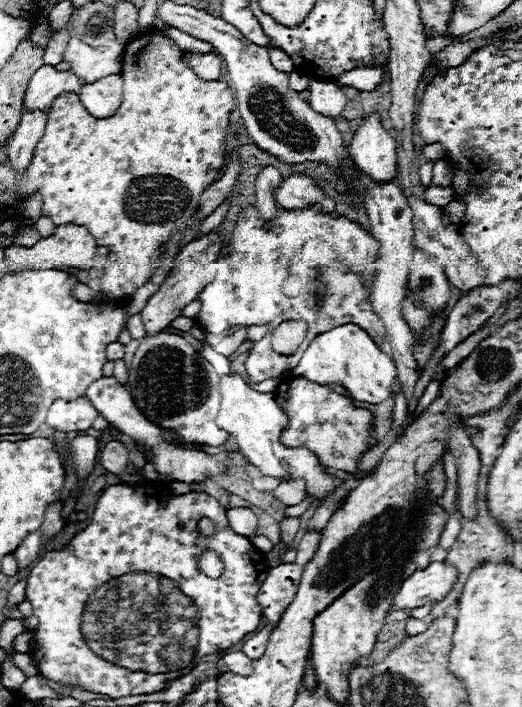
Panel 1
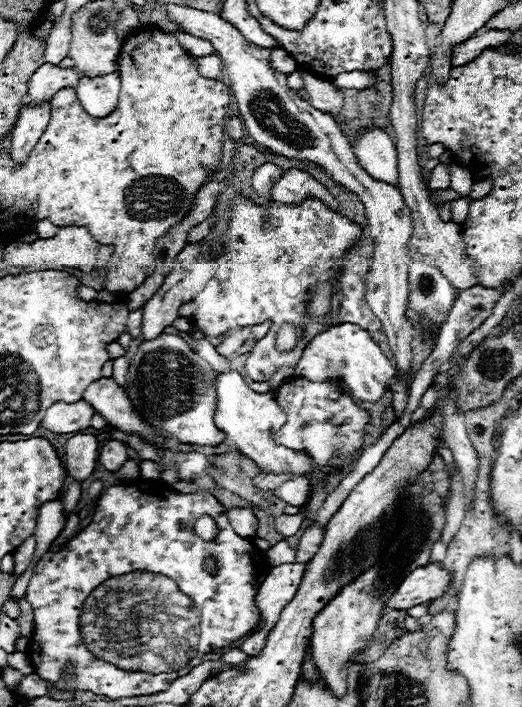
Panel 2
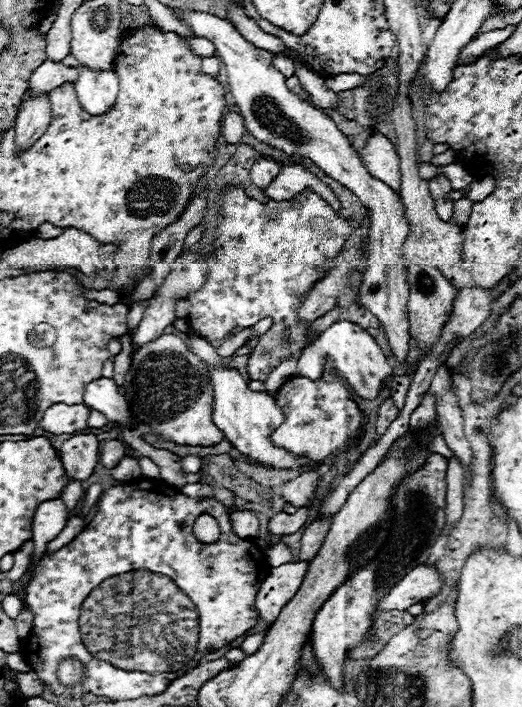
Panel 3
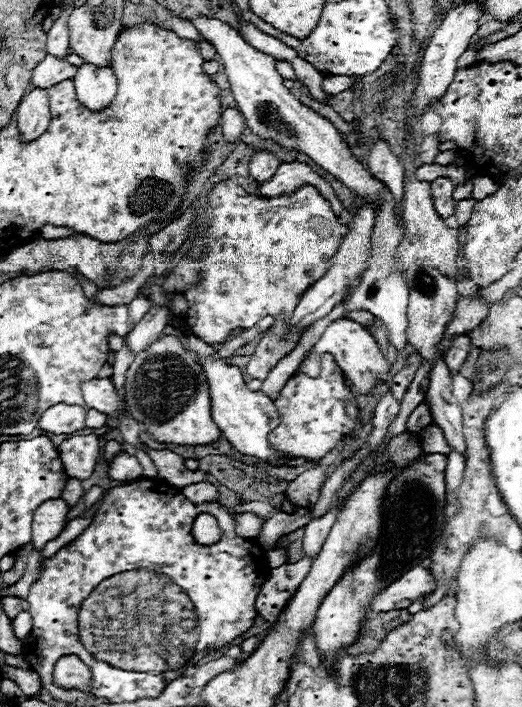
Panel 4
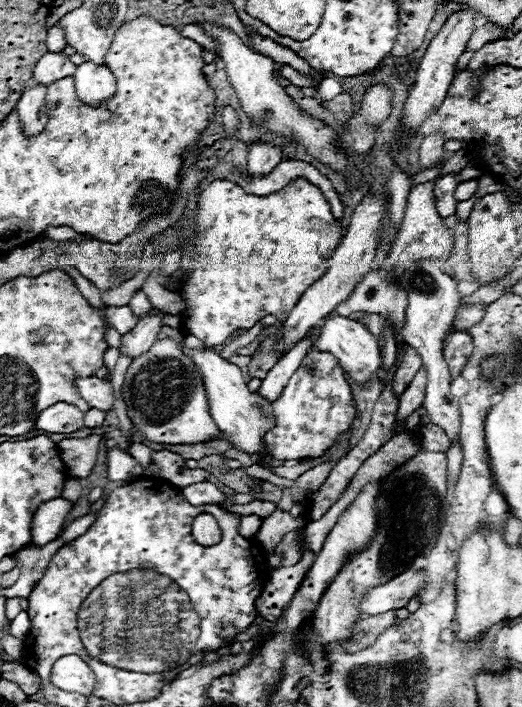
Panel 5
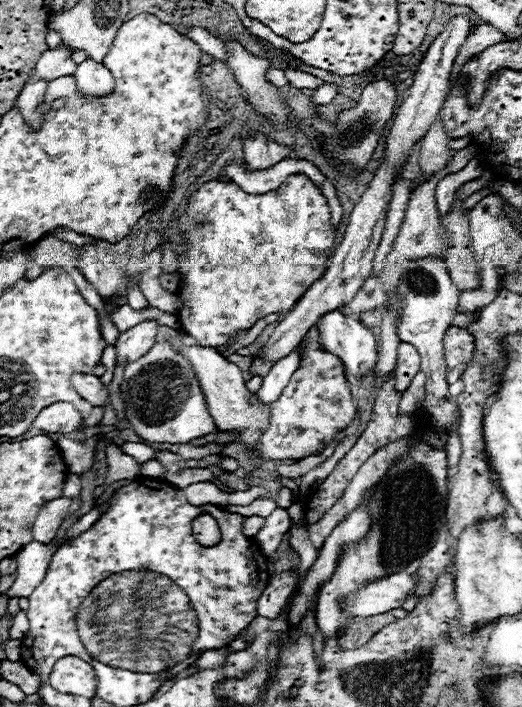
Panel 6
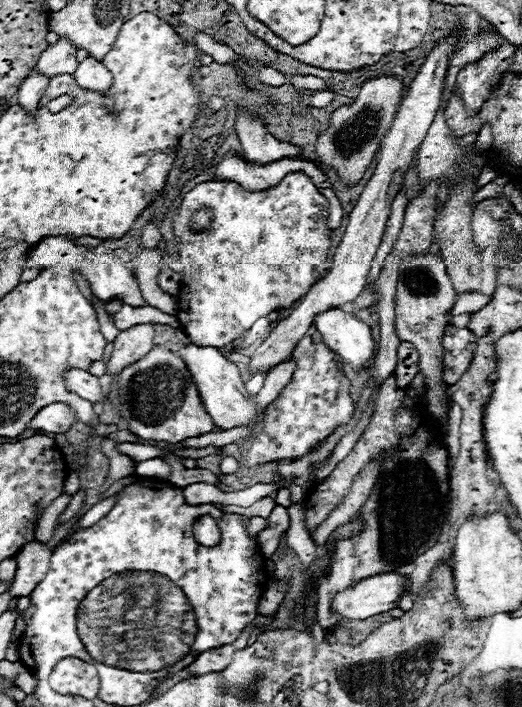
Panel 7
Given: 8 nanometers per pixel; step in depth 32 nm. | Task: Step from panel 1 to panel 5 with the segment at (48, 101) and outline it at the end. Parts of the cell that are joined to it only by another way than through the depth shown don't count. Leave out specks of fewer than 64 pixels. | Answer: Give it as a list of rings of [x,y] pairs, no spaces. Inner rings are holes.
[[[46,52],[46,54],[40,58],[40,62],[36,64],[32,80],[34,80],[36,84],[50,86],[52,82],[56,82],[56,80],[60,80],[60,78],[74,76],[74,72],[76,72],[76,66],[68,60],[66,54]]]

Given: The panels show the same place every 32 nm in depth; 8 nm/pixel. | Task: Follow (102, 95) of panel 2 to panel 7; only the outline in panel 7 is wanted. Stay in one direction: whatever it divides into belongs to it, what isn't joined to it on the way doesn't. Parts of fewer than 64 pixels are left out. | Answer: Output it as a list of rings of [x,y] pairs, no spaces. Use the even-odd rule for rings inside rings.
[[[90,56],[78,64],[74,78],[76,78],[78,86],[86,88],[86,90],[106,92],[112,86],[112,74],[108,72],[108,68],[102,62],[92,60]]]

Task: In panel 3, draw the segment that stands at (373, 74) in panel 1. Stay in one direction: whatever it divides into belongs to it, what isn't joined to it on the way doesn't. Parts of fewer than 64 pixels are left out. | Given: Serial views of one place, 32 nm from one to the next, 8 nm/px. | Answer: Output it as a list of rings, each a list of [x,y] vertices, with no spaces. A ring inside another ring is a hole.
[[[340,74],[340,76],[334,76],[334,78],[326,78],[326,86],[334,92],[342,92],[342,90],[352,90],[352,88],[358,88],[358,86],[364,86],[366,84],[366,76],[362,74]]]

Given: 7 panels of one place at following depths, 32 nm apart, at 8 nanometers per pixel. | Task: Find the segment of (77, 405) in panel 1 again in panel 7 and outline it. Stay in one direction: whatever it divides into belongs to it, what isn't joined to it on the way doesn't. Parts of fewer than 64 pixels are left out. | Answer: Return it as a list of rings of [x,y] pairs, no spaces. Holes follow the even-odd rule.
[[[56,402],[48,408],[42,408],[32,420],[30,428],[36,428],[42,434],[66,434],[74,426],[74,422],[78,422],[76,412],[68,404]]]

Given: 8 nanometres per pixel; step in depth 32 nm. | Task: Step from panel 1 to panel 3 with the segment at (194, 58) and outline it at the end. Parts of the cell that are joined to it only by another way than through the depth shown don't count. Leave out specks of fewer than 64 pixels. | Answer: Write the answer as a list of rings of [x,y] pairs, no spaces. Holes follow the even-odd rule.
[[[210,56],[210,58],[204,58],[202,60],[202,72],[216,78],[218,72],[220,72],[220,60],[216,56]]]

